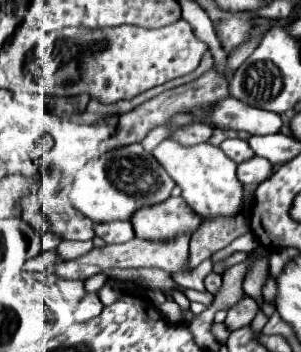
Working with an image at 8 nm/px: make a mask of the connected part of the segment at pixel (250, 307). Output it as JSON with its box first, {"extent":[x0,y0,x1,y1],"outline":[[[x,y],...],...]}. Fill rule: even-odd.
{"extent":[225,295,257,331],"outline":[[[243,295],[243,299],[239,303],[235,303],[229,311],[227,311],[227,319],[225,319],[225,325],[229,331],[235,331],[239,327],[245,327],[253,321],[257,313],[257,303],[253,297],[249,295]]]}

